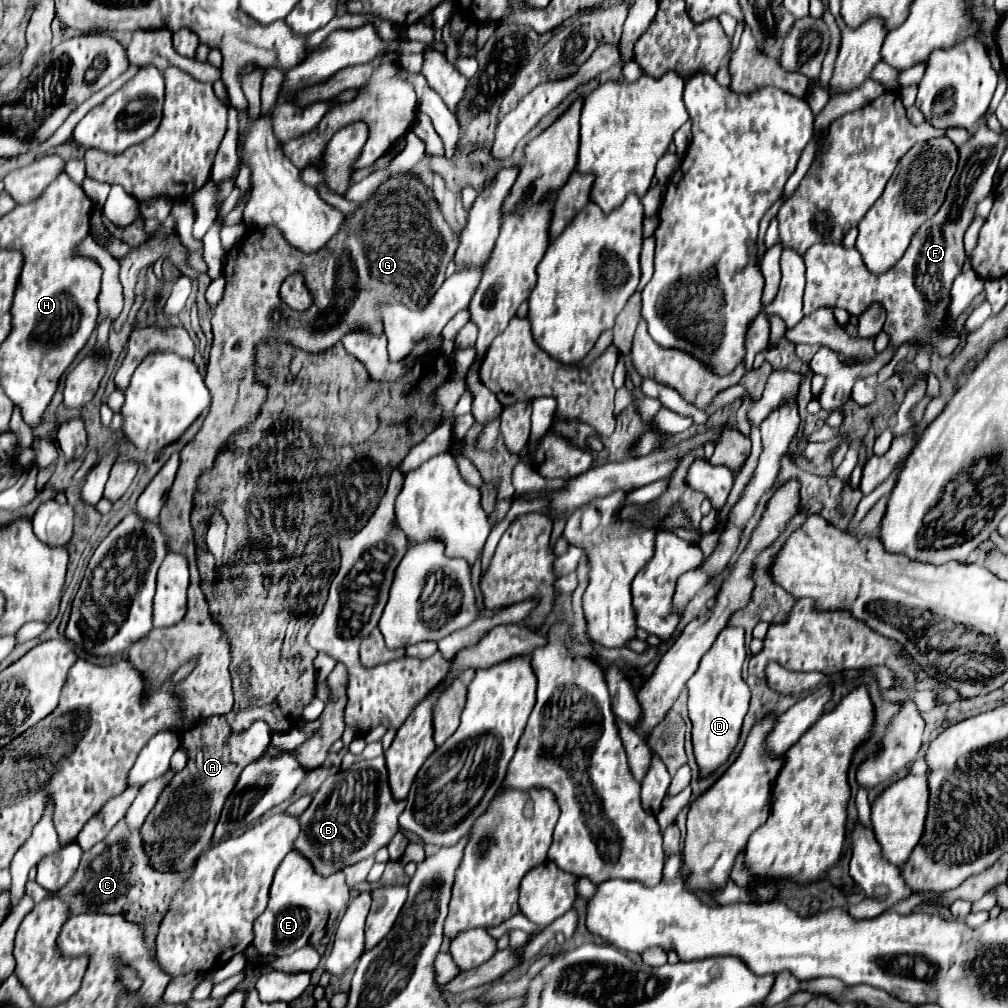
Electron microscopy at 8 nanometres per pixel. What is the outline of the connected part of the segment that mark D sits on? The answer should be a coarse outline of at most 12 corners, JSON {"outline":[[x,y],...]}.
{"outline":[[726,627],[688,679],[698,779],[740,739],[744,629]]}

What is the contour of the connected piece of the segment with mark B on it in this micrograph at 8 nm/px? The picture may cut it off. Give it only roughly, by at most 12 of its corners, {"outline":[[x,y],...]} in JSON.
{"outline":[[384,757],[324,779],[294,851],[324,877],[398,833]]}

